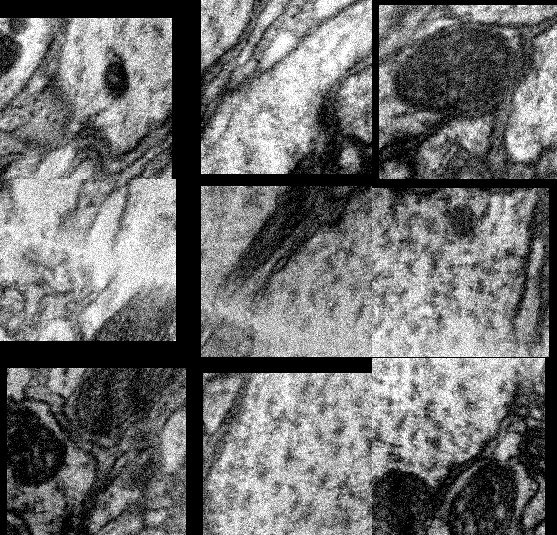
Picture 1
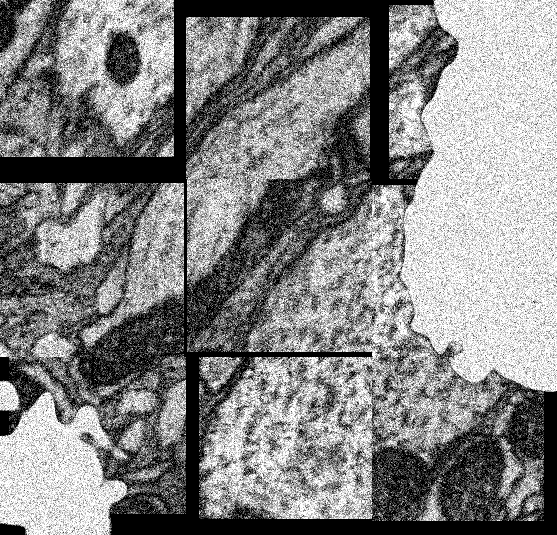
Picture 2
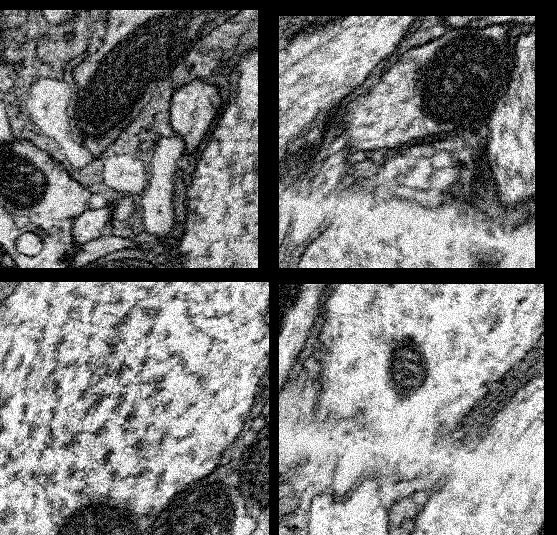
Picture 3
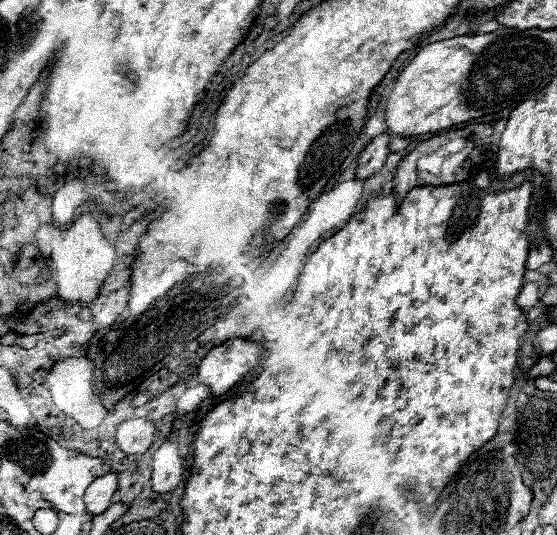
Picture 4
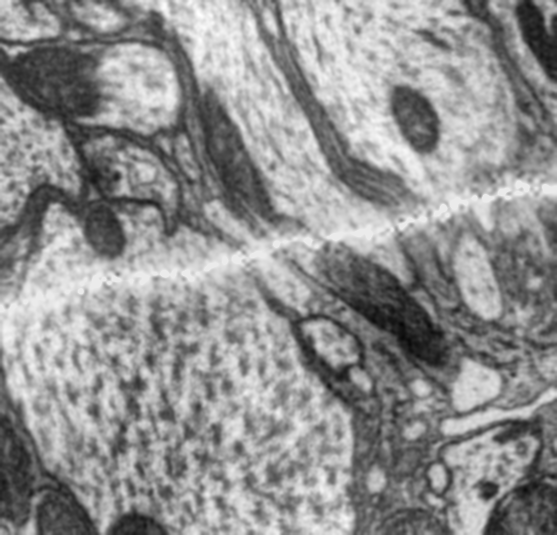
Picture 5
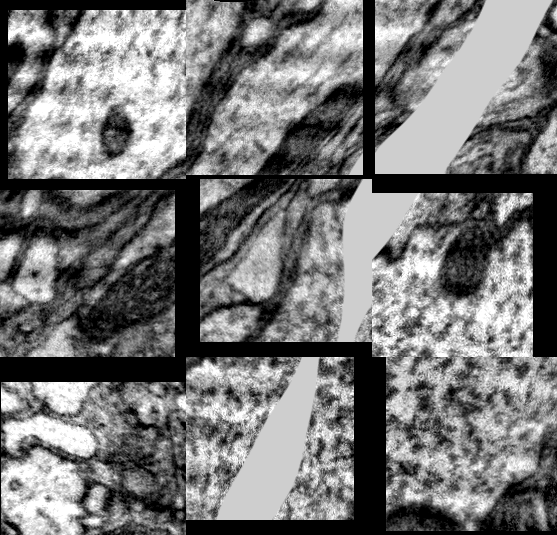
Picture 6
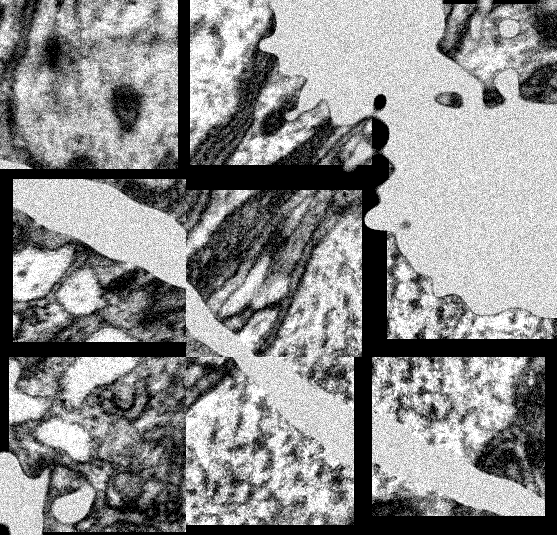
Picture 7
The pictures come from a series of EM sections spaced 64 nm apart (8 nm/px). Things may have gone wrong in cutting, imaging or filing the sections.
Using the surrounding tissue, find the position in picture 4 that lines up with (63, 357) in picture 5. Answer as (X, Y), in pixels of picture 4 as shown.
(455, 362)

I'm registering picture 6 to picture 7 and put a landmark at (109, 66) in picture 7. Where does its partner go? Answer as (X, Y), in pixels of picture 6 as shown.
(110, 108)

